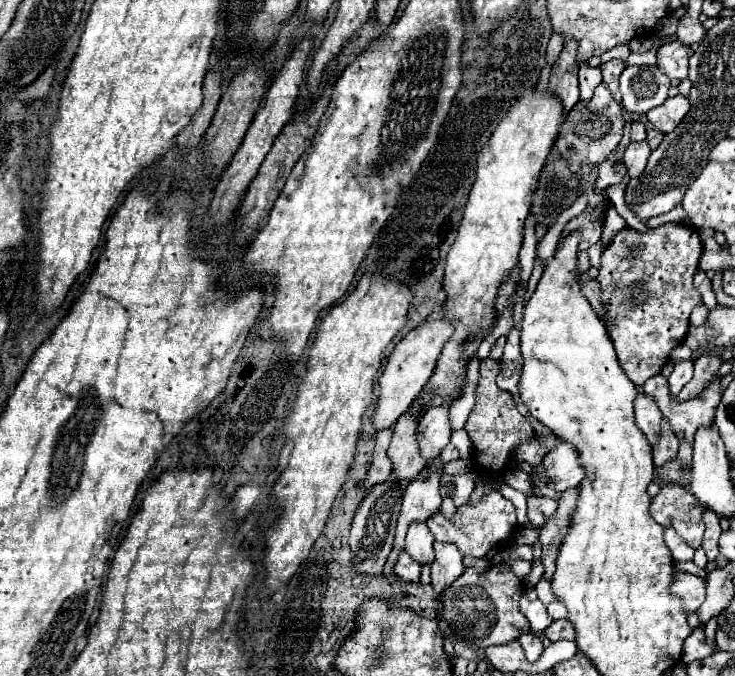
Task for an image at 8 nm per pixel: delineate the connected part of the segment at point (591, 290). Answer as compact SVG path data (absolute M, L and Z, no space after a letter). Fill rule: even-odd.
M582 273L582 277L580 277L580 285L582 285L582 293L584 293L584 297L590 301L592 309L594 309L600 317L604 317L604 313L602 313L602 305L600 305L600 287L598 287L598 281L590 279L588 273Z

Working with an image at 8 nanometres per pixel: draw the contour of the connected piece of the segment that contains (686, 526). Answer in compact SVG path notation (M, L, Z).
M660 483L660 493L650 503L652 519L664 529L676 529L676 533L694 550L701 547L705 532L702 513L704 507L678 483Z

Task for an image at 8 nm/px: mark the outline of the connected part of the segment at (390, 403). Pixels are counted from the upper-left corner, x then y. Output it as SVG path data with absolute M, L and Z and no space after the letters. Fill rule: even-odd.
M436 319L432 323L424 321L420 323L416 329L412 329L392 351L392 355L386 361L386 367L378 379L380 385L380 397L376 401L374 407L374 429L382 431L382 429L390 429L396 419L408 411L408 407L416 401L418 393L422 391L422 387L426 385L428 377L432 375L438 355L442 353L444 343L452 337L454 333L454 325L446 319Z

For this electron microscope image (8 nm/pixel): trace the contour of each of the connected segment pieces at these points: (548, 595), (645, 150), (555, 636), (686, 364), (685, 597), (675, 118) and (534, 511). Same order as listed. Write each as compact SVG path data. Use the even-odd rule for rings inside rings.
M540 579L540 583L534 587L536 589L536 595L538 599L544 603L544 605L550 605L554 601L554 593L552 593L552 587L546 579Z
M646 141L640 143L630 143L624 151L624 165L628 169L630 177L640 177L640 173L646 167L646 161L650 157L650 147Z
M558 619L558 621L552 621L552 625L544 631L544 635L554 643L554 641L560 641L560 639L574 639L576 633L574 633L574 627L568 619Z
M692 359L676 361L674 371L672 371L672 395L678 395L680 389L692 379L692 369L694 369L694 361Z
M674 567L674 581L672 581L672 595L678 595L684 601L684 611L694 613L706 595L706 581L698 575L686 573Z
M676 95L664 101L664 105L648 111L646 119L660 133L672 133L678 127L678 123L684 119L688 109L690 109L690 99L684 95Z
M534 491L528 493L528 521L534 527L542 527L544 521L556 511L556 501L550 497L540 497Z

